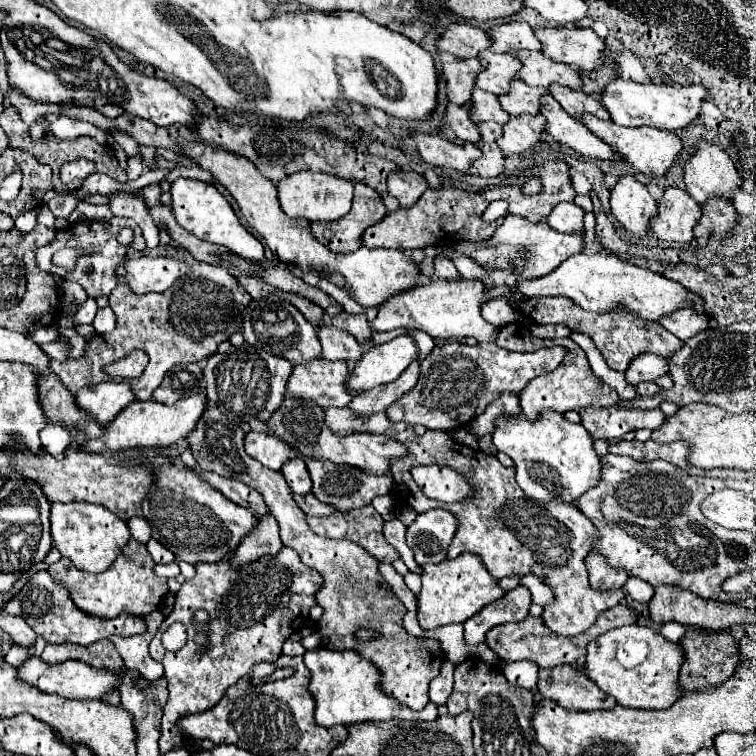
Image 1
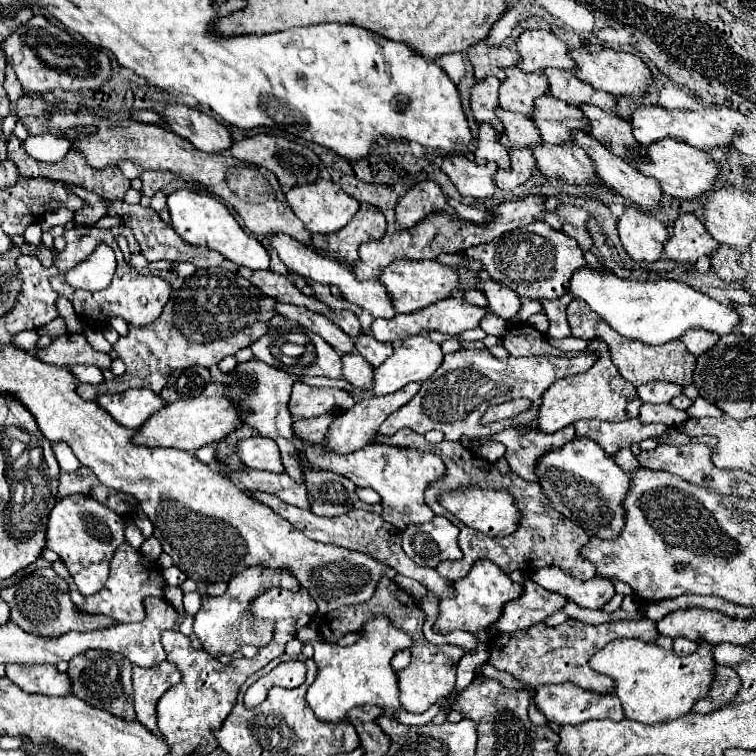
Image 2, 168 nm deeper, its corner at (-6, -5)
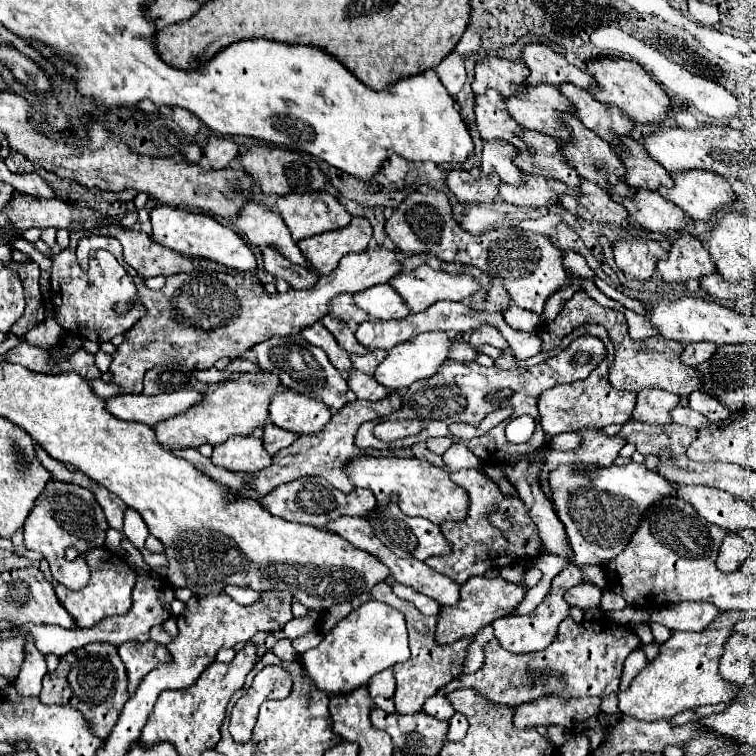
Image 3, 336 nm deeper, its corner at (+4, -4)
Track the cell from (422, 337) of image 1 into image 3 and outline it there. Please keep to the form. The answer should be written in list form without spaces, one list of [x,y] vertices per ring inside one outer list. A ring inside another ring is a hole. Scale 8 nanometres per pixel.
[[[454,339],[452,347],[450,347],[450,357],[458,359],[458,361],[470,361],[476,357],[476,351],[470,347],[468,341],[464,339]]]

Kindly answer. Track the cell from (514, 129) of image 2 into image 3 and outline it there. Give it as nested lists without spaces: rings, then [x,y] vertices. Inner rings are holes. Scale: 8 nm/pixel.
[[[524,129],[518,133],[522,141],[526,141],[526,149],[518,149],[514,157],[514,165],[520,167],[522,171],[528,173],[538,173],[538,175],[550,175],[554,179],[564,181],[570,187],[578,187],[578,173],[560,157],[558,153],[558,141],[550,135],[538,133],[534,129]]]

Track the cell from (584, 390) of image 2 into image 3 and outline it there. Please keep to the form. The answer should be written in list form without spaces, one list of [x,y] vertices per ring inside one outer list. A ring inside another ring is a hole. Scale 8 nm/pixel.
[[[582,325],[582,327],[574,329],[574,333],[564,337],[562,343],[549,352],[541,352],[528,359],[518,360],[514,358],[512,349],[506,347],[502,351],[502,357],[498,357],[495,360],[495,366],[500,369],[510,369],[511,365],[523,368],[531,367],[546,361],[550,357],[556,356],[570,345],[572,337],[582,337],[582,335],[600,337],[604,341],[608,353],[600,361],[600,365],[590,373],[588,379],[574,381],[570,385],[556,385],[552,389],[546,389],[540,395],[540,425],[542,425],[544,433],[550,435],[550,437],[558,435],[558,433],[566,433],[566,431],[578,431],[582,427],[606,427],[606,425],[612,425],[612,423],[626,423],[626,421],[630,421],[632,409],[634,409],[634,403],[636,403],[636,393],[632,393],[632,391],[618,391],[608,381],[608,367],[610,367],[610,363],[614,359],[614,347],[612,347],[612,343],[608,339],[608,333],[600,325]]]

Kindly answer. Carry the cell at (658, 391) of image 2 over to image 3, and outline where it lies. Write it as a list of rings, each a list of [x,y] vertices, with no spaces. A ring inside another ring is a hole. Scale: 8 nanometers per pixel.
[[[642,389],[638,393],[632,419],[652,425],[666,425],[672,421],[670,409],[676,407],[678,401],[680,397],[676,393],[668,393],[664,389]]]

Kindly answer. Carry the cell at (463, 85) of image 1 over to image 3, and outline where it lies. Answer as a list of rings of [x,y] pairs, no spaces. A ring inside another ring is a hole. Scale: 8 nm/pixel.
[[[486,89],[484,95],[474,97],[474,117],[476,117],[476,129],[484,141],[502,139],[512,143],[514,147],[524,145],[514,133],[520,131],[520,125],[506,115],[506,105],[498,91]]]

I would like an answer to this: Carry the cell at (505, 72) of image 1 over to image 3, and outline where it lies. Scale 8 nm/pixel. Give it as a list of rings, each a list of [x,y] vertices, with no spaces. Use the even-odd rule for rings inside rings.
[[[520,85],[520,91],[504,97],[504,101],[506,111],[518,125],[558,139],[568,137],[568,129],[558,123],[558,113],[570,111],[572,105],[554,85]]]

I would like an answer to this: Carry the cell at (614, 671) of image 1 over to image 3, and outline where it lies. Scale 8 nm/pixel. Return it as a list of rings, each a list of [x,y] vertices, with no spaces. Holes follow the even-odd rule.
[[[725,611],[702,633],[672,631],[672,637],[660,647],[658,657],[648,661],[626,691],[618,693],[620,711],[640,721],[656,721],[664,717],[670,719],[680,711],[700,705],[730,703],[736,697],[736,687],[720,677],[718,661],[722,657],[722,645],[728,641],[734,623],[746,617],[750,617],[746,611]]]

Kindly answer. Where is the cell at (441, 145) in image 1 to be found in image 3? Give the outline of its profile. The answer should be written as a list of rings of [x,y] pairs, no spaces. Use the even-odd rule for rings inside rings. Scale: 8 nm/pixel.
[[[464,169],[446,171],[448,189],[460,203],[496,203],[500,177],[490,173],[486,177],[474,177]]]

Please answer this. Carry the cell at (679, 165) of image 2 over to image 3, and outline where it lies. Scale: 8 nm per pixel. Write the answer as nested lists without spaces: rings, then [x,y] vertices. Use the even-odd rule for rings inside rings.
[[[688,169],[670,175],[674,187],[660,187],[658,193],[678,205],[690,219],[706,221],[722,207],[726,207],[734,197],[730,183],[718,173]]]

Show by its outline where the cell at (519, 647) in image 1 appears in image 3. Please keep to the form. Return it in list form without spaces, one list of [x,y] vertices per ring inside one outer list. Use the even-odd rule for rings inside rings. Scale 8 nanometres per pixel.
[[[566,617],[558,625],[558,633],[554,641],[536,653],[514,655],[500,647],[496,639],[492,639],[486,647],[486,661],[472,677],[458,677],[440,693],[450,693],[456,687],[474,687],[482,695],[490,697],[490,701],[498,705],[516,707],[526,701],[534,701],[542,695],[556,695],[564,699],[572,697],[606,697],[616,693],[620,687],[620,677],[624,669],[624,659],[642,647],[638,635],[616,621],[610,619],[592,619],[586,623],[574,623],[572,617]]]

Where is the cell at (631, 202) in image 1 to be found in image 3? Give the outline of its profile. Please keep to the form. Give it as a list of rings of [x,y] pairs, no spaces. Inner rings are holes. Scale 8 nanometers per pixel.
[[[624,237],[612,245],[618,269],[634,279],[648,279],[656,271],[656,261],[666,257],[658,241],[648,237]]]

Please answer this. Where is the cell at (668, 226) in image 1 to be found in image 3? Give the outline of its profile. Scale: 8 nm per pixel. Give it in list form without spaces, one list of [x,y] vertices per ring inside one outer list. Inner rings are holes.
[[[682,233],[672,243],[666,259],[658,261],[656,267],[662,279],[670,283],[686,283],[690,277],[700,279],[716,271],[716,265],[702,241],[690,233]]]

